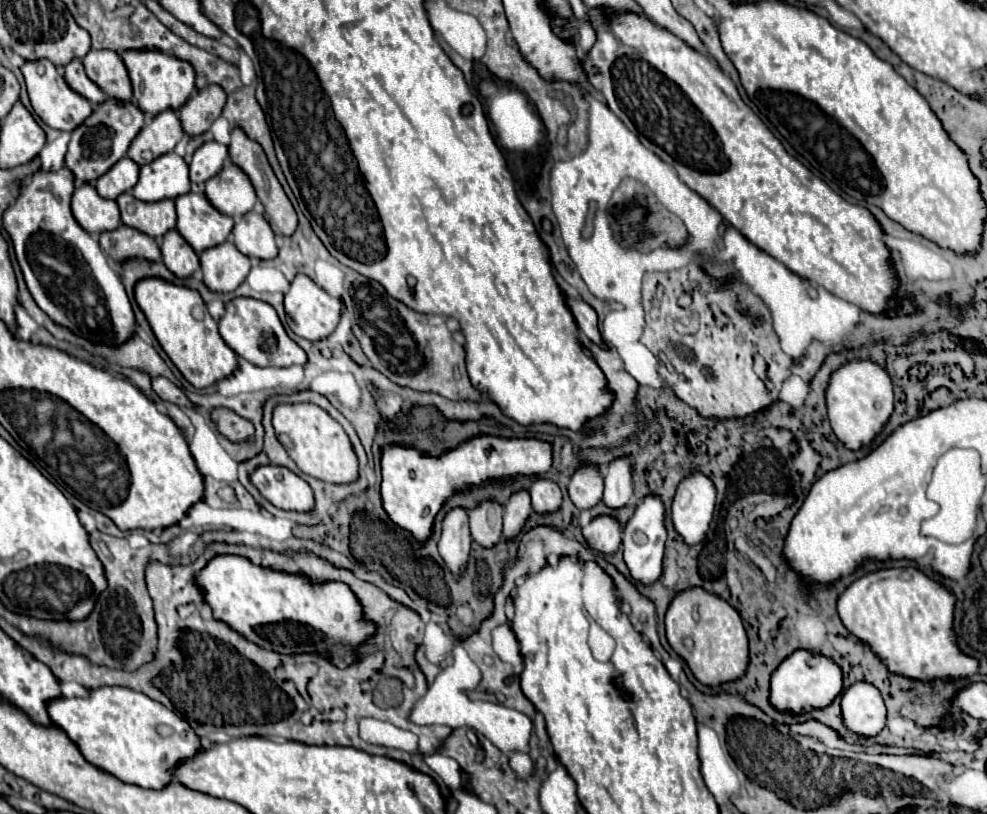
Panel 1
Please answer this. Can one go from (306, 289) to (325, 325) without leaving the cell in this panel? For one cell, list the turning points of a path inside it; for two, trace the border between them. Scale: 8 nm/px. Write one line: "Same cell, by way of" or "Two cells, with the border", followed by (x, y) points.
Same cell, by way of (320, 312), (328, 324)

